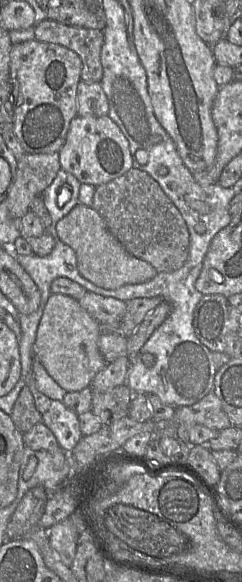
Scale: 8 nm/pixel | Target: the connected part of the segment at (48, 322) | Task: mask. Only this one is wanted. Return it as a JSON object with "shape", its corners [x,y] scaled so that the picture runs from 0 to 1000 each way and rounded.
{"shape":[[[215,505],[157,558],[136,605],[194,641],[277,674],[318,674],[376,662],[393,644],[442,622],[405,598],[417,560],[339,529],[322,514]]]}

